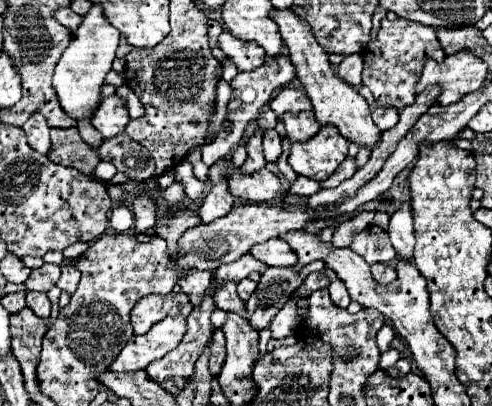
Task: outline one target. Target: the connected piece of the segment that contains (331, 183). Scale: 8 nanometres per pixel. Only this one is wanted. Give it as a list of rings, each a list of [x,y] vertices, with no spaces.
[[[348,156],[348,158],[336,168],[336,172],[334,172],[328,180],[322,182],[322,188],[334,188],[334,186],[338,186],[340,182],[344,182],[346,178],[352,178],[354,172],[356,172],[356,158]]]

